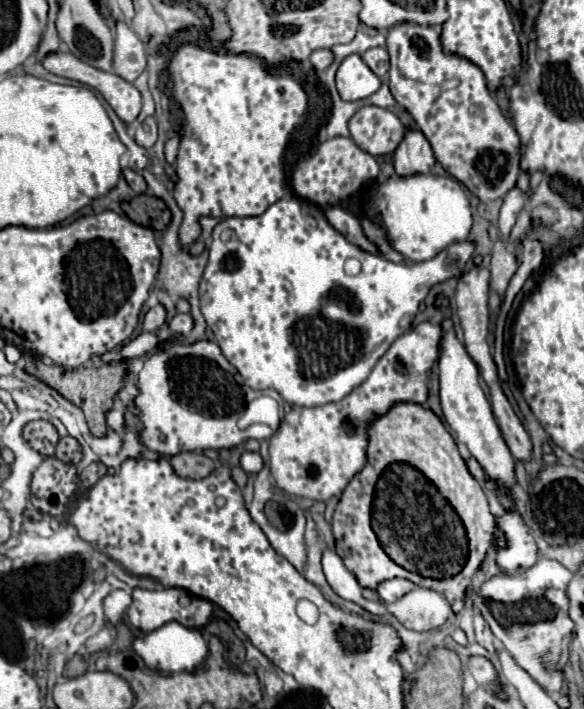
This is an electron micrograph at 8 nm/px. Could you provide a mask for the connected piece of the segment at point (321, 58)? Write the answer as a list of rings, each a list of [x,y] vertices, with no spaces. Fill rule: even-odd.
[[[314,50],[310,62],[314,64],[316,70],[326,70],[334,62],[334,54],[330,50]]]

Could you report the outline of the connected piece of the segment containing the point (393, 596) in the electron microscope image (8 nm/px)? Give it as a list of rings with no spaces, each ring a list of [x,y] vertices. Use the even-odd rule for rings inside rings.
[[[392,578],[392,580],[380,582],[378,588],[376,588],[376,592],[378,592],[378,596],[380,596],[382,602],[392,604],[392,602],[400,600],[400,596],[408,594],[412,588],[414,588],[412,582],[408,582],[408,580],[404,580],[404,578]]]

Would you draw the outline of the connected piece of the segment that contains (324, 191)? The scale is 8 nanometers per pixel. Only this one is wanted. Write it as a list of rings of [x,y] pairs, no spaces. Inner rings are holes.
[[[332,138],[320,144],[310,158],[296,164],[292,172],[292,188],[300,198],[328,208],[338,204],[342,198],[354,194],[364,182],[374,180],[378,172],[378,162],[368,152],[358,148],[352,138]]]

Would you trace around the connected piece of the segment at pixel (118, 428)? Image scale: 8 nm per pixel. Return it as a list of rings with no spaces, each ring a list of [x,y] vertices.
[[[114,408],[114,410],[106,416],[106,422],[108,422],[108,426],[110,426],[114,432],[124,434],[124,430],[126,430],[126,420],[124,420],[124,412],[122,412],[120,408]]]

